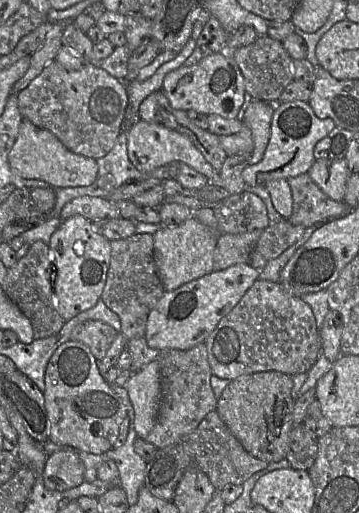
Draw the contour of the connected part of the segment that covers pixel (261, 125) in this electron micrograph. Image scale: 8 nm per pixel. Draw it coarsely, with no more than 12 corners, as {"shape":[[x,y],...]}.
{"shape":[[252,99],[243,123],[250,128],[249,164],[264,156],[275,104]]}

